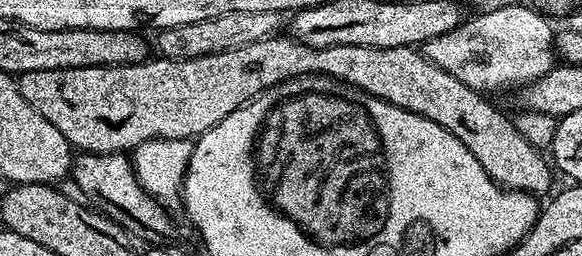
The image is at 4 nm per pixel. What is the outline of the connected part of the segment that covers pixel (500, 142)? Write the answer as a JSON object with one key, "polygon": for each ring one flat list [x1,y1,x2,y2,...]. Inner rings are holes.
{"polygon":[[274,36,262,42,247,44,243,48,235,48,235,52,219,52,215,56,199,56,195,60,171,60,153,56,130,66,88,66,23,72,16,79,16,84,23,100,27,100,27,104,31,104,31,108,35,108,35,112,39,112,43,120,51,120,51,124,55,124,55,128,63,132,70,147,90,154,120,154,133,151,139,144,143,144,143,140,196,140,211,128,215,128,219,120,231,116,231,112,241,106,246,106,252,98,258,98,272,86,290,82,292,78,300,78,303,74,322,74,325,78,346,82,348,86,366,90,379,100,395,104,395,108,415,112,439,124,439,128,447,128,447,132,458,138,467,148,467,152,471,152,471,156,475,156,475,160,483,164,483,172,487,172,489,179,506,190,523,190,526,194,542,196,541,194,548,195,554,189,554,171,546,155,527,144,523,136,519,136,513,118,505,115,499,107,492,106,482,91,467,88,463,80,455,80,451,72,443,72,439,64,431,64,431,60,427,60,420,49,412,46,371,48,363,44,335,44,331,48,311,48,307,44,296,42,291,36]]}

